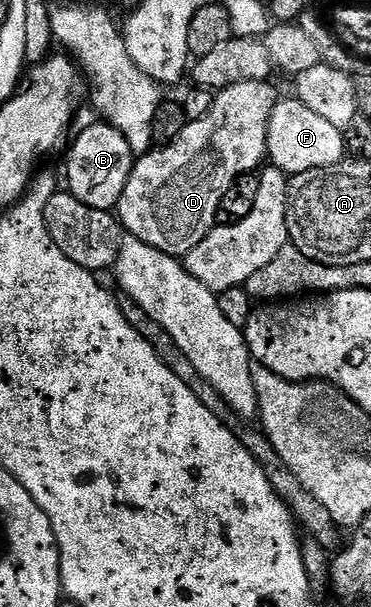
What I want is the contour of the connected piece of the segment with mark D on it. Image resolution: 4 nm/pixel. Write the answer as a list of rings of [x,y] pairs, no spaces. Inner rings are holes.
[[[263,79],[229,83],[224,91],[216,94],[209,113],[205,113],[205,117],[200,119],[190,120],[175,142],[138,156],[117,208],[117,218],[124,232],[145,241],[145,245],[153,245],[153,249],[161,249],[161,253],[186,257],[210,233],[211,228],[216,226],[221,197],[229,193],[233,181],[237,181],[242,175],[258,172],[264,166],[268,158],[269,117],[276,102],[277,94]]]

